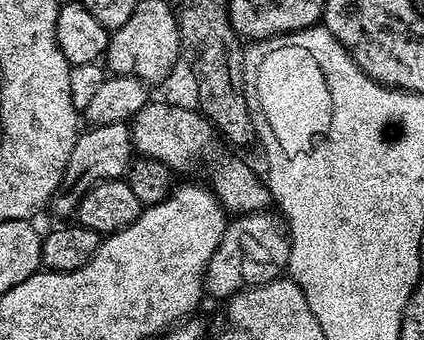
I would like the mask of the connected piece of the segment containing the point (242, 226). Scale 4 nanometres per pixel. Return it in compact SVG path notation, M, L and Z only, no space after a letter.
M269 210L265 211L254 211L251 215L240 215L234 218L231 218L226 224L226 232L224 237L220 241L220 245L216 249L216 253L212 253L212 261L208 261L208 269L206 270L206 282L204 284L205 290L210 291L215 295L219 301L225 301L230 298L231 295L234 295L238 291L244 291L247 287L258 287L262 283L271 283L273 279L279 278L287 270L288 264L290 262L290 233L286 226L285 219L282 218L281 214L273 213L270 215Z

